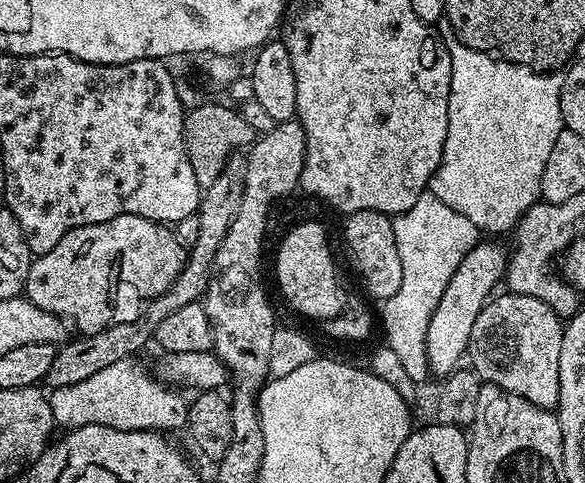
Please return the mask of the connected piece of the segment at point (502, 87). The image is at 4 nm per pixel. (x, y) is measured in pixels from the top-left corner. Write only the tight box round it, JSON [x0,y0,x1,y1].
[429,32,563,236]

